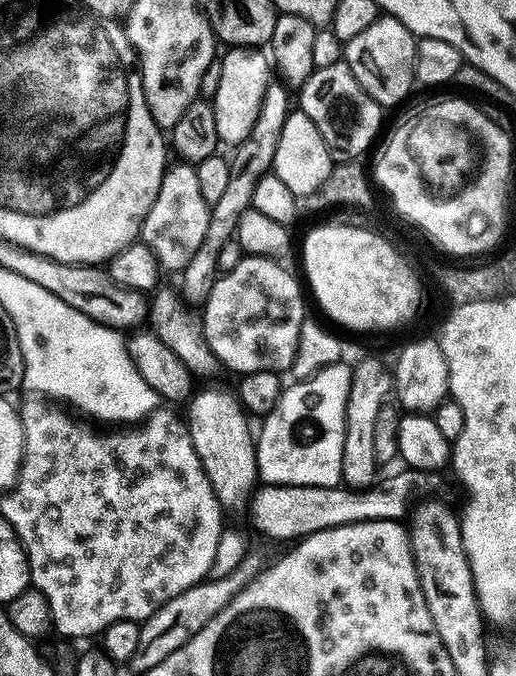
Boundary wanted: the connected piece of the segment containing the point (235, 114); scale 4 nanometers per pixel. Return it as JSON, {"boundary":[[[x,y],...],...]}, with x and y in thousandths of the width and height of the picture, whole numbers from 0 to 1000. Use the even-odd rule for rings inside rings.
{"boundary":[[[450,68],[440,72],[442,78],[432,83],[422,95],[422,105],[428,109],[428,120],[422,126],[419,142],[409,143],[407,152],[415,163],[415,175],[422,175],[422,198],[428,209],[436,214],[455,216],[481,203],[484,192],[492,192],[492,180],[500,180],[500,163],[508,163],[508,145],[516,139],[516,127],[523,121],[519,112],[519,95],[523,101],[523,89],[517,81],[510,83],[502,70],[469,71],[463,68]]]}

